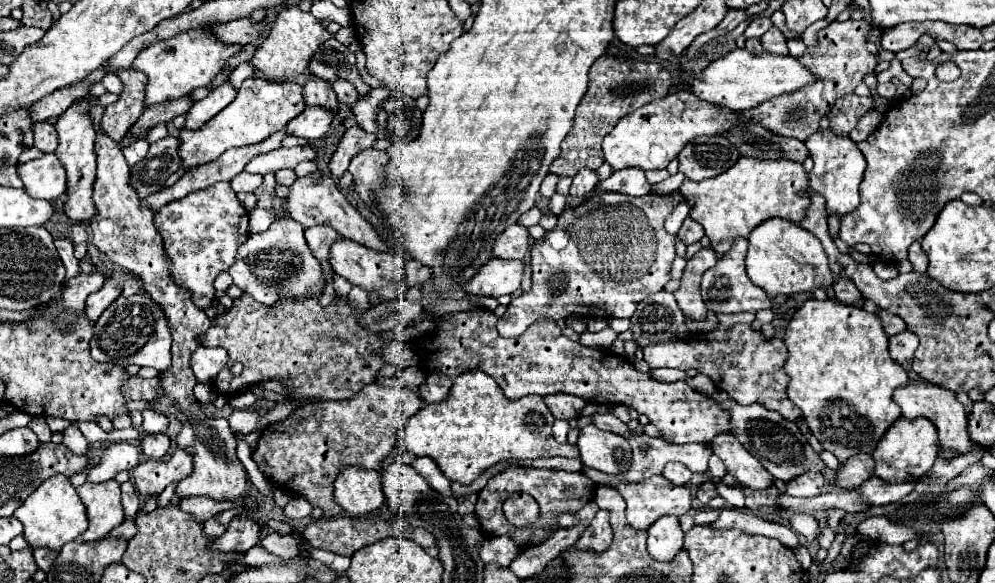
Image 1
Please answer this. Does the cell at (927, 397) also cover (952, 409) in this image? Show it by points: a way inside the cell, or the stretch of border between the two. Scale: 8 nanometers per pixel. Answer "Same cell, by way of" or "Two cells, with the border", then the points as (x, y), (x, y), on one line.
Same cell, by way of (937, 407)

